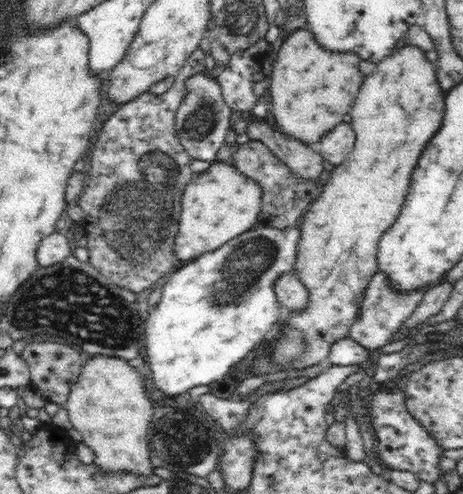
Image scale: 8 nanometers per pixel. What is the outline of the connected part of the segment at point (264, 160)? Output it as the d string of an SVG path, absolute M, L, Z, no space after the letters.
M250 140L235 146L231 162L242 176L254 180L261 188L262 202L264 202L262 218L260 218L261 227L276 229L297 227L296 222L298 218L302 218L302 212L305 212L321 193L322 188L316 180L306 180L296 176L284 161L274 156L270 149L259 140Z

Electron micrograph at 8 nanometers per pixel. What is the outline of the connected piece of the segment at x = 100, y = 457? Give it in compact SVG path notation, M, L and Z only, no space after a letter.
M94 354L90 356L88 366L80 372L75 387L68 392L65 407L72 426L82 434L84 444L94 450L96 454L94 464L100 466L102 470L108 470L108 472L128 470L128 472L134 472L136 477L153 476L154 466L148 454L148 436L155 407L146 395L144 384L144 376L138 372L138 368L130 366L126 359Z

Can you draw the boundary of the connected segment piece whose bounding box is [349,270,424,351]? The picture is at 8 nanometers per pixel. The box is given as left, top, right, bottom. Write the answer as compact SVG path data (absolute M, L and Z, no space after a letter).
M379 272L370 280L364 298L360 303L360 318L351 326L349 338L361 347L373 351L393 342L393 335L412 316L416 305L422 300L424 292L398 292L390 286L388 279Z

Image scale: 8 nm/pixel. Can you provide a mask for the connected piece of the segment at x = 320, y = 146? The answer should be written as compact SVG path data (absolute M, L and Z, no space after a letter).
M350 123L337 124L334 130L314 145L316 152L330 164L339 165L346 160L356 140L356 133Z

